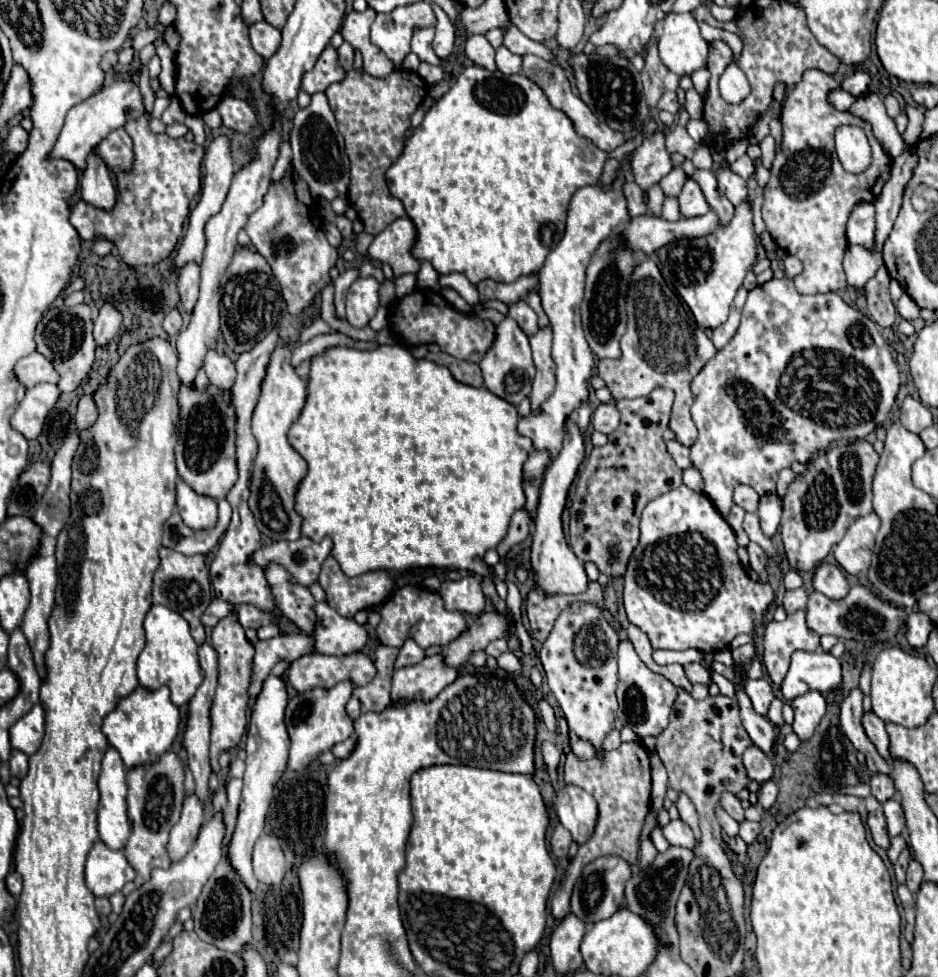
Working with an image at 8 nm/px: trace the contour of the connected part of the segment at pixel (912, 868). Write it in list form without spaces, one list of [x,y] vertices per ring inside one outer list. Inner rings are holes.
[[[910,860],[908,872],[906,872],[906,886],[912,894],[916,894],[920,884],[922,884],[922,866],[916,860]]]

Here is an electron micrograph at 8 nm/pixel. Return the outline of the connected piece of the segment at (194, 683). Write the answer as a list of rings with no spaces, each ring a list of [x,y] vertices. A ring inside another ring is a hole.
[[[154,604],[144,618],[144,630],[146,630],[146,646],[144,646],[142,654],[138,656],[140,686],[154,690],[154,688],[166,684],[172,692],[172,702],[176,706],[188,704],[190,698],[194,696],[196,688],[204,680],[204,670],[198,664],[198,644],[194,642],[194,638],[190,634],[188,622],[174,610]]]

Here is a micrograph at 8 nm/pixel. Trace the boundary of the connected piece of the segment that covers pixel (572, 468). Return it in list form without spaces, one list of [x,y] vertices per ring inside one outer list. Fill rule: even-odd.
[[[566,422],[566,436],[564,446],[558,454],[558,458],[550,464],[550,468],[544,474],[542,486],[540,486],[540,502],[534,518],[534,534],[532,534],[532,570],[536,574],[536,584],[546,594],[580,594],[586,590],[588,576],[584,572],[582,562],[576,558],[576,554],[568,548],[564,530],[562,530],[562,512],[566,506],[568,488],[576,476],[576,470],[580,462],[584,460],[584,438],[580,430],[574,426],[574,422]]]

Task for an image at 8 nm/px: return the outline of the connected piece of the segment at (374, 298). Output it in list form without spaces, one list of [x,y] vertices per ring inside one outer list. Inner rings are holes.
[[[358,278],[346,294],[346,320],[364,328],[378,308],[378,280],[376,278]]]

